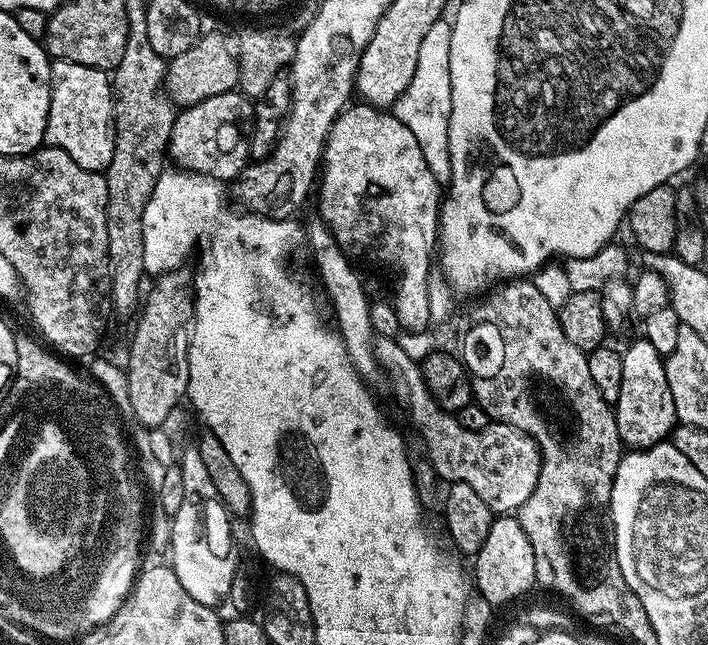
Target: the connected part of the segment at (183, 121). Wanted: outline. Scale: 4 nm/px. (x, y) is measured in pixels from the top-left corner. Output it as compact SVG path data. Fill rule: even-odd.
M239 90L214 94L197 104L181 107L170 130L168 156L173 165L221 182L235 181L248 167L248 138L252 131L254 104Z

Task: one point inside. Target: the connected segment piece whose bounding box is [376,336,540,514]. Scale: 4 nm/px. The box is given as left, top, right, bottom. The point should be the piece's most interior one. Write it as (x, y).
(501, 463)

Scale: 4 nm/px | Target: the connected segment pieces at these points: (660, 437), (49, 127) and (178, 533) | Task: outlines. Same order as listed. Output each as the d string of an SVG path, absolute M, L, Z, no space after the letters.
M637 338L628 349L622 352L622 390L618 390L618 402L614 405L618 434L621 445L629 449L653 448L656 444L665 443L671 437L673 428L677 427L676 411L674 410L674 394L670 394L670 382L666 382L664 369L665 357L650 346L650 342Z
M52 60L50 110L44 131L47 147L66 150L82 170L104 172L110 166L110 158L114 158L115 117L109 73L78 62Z
M192 446L185 452L183 449L178 465L185 486L185 501L175 516L171 517L170 571L178 574L178 582L182 582L186 594L190 594L194 602L216 608L229 599L231 584L238 575L236 548L232 545L233 521L228 507L218 498L218 490L214 490L214 482L210 482L210 474L202 463L199 447Z

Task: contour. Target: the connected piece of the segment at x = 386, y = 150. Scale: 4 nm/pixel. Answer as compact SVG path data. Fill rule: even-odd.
M363 102L353 103L341 112L328 132L328 141L324 144L322 171L318 176L318 192L319 188L320 212L318 212L318 216L319 219L324 221L324 225L332 231L338 246L348 253L349 257L365 256L370 263L377 264L378 267L385 268L388 272L393 272L396 275L396 300L394 299L394 307L398 314L398 322L401 329L405 333L426 331L428 324L430 325L432 320L429 314L428 275L434 271L434 253L438 248L442 185L434 178L434 174L430 174L430 166L426 166L426 158L418 147L418 141L414 139L414 134L410 134L410 130L406 130L406 126L402 126L402 122L391 111L373 108L372 105Z

